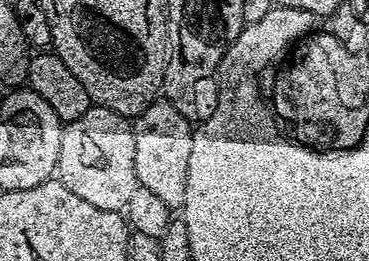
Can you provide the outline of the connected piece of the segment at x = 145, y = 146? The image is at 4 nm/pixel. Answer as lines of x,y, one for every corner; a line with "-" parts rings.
156,100
132,122
136,140
136,176
139,186
148,188
158,199
172,208
186,204
188,192
188,159
192,157
192,140
195,127
172,103

